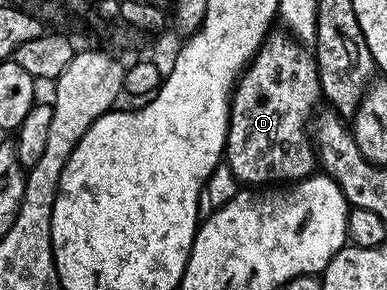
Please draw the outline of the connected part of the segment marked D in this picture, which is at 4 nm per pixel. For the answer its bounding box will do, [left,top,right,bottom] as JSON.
[224,31,322,186]

